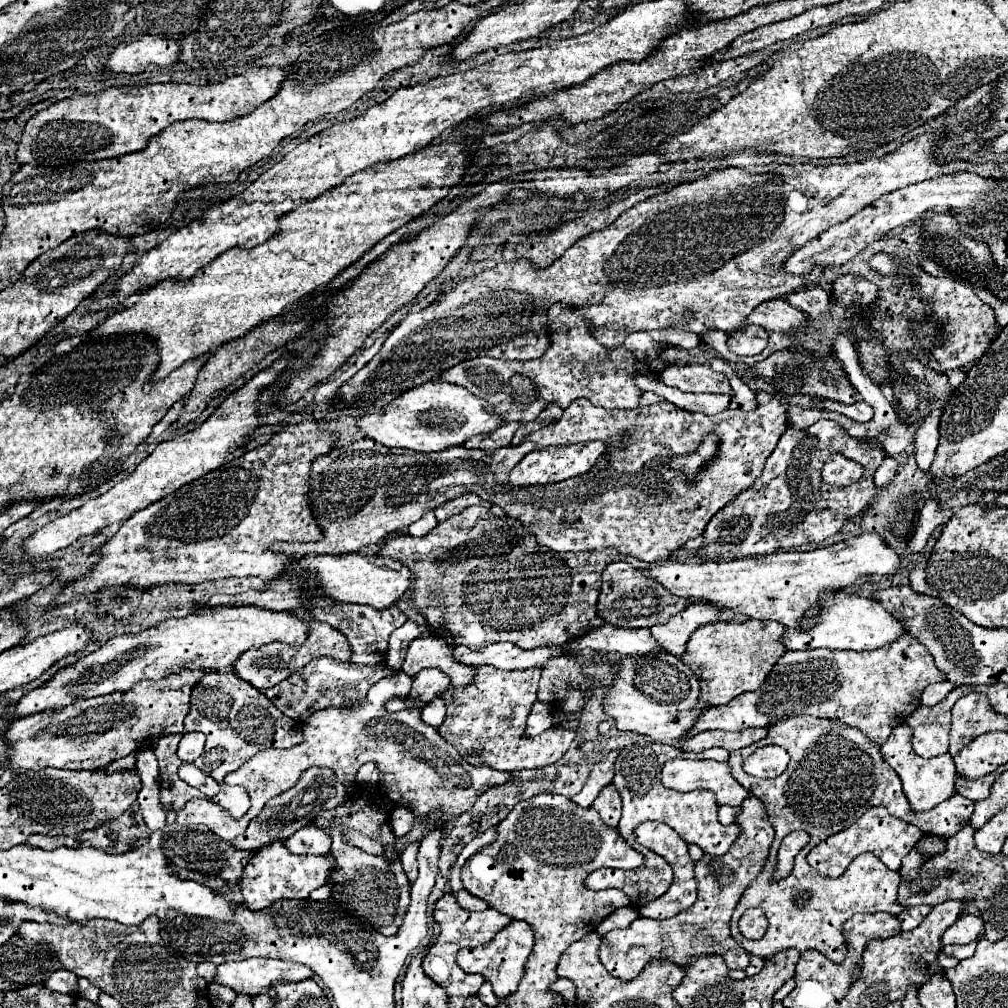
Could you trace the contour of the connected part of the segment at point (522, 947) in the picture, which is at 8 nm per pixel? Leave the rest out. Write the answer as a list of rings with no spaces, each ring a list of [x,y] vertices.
[[[512,921],[508,923],[490,943],[476,947],[476,949],[460,949],[458,953],[458,965],[466,973],[480,973],[484,975],[492,987],[496,997],[510,995],[518,989],[520,977],[524,974],[526,961],[535,943],[534,933],[526,921]]]

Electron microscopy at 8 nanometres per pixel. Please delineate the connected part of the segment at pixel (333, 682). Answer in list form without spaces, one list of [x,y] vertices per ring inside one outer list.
[[[318,657],[310,661],[306,667],[302,667],[298,673],[292,673],[286,681],[270,687],[266,691],[266,697],[288,717],[296,721],[304,721],[310,713],[318,709],[352,709],[356,703],[360,703],[368,689],[380,681],[382,677],[388,677],[396,671],[392,671],[386,663],[384,665],[356,665],[356,663],[338,663],[332,657]]]

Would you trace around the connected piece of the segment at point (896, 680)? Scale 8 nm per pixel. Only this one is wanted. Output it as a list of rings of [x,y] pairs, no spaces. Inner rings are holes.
[[[902,635],[900,641],[894,641],[876,651],[832,651],[832,649],[812,649],[812,651],[788,651],[760,685],[760,689],[742,693],[734,697],[728,705],[710,707],[704,715],[700,715],[698,723],[688,731],[686,737],[692,737],[710,729],[724,731],[742,731],[748,727],[768,727],[776,721],[784,721],[796,715],[814,715],[832,721],[840,721],[844,725],[860,729],[870,741],[876,745],[884,745],[888,735],[898,723],[904,723],[906,717],[920,705],[920,695],[926,685],[944,681],[944,673],[940,673],[928,655],[928,651],[912,637]]]

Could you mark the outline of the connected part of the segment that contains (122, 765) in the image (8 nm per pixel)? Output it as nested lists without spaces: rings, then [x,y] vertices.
[[[130,753],[128,757],[110,761],[108,767],[102,767],[102,769],[108,771],[108,773],[112,773],[112,771],[116,771],[116,769],[134,769],[134,767],[136,767],[136,753]]]

